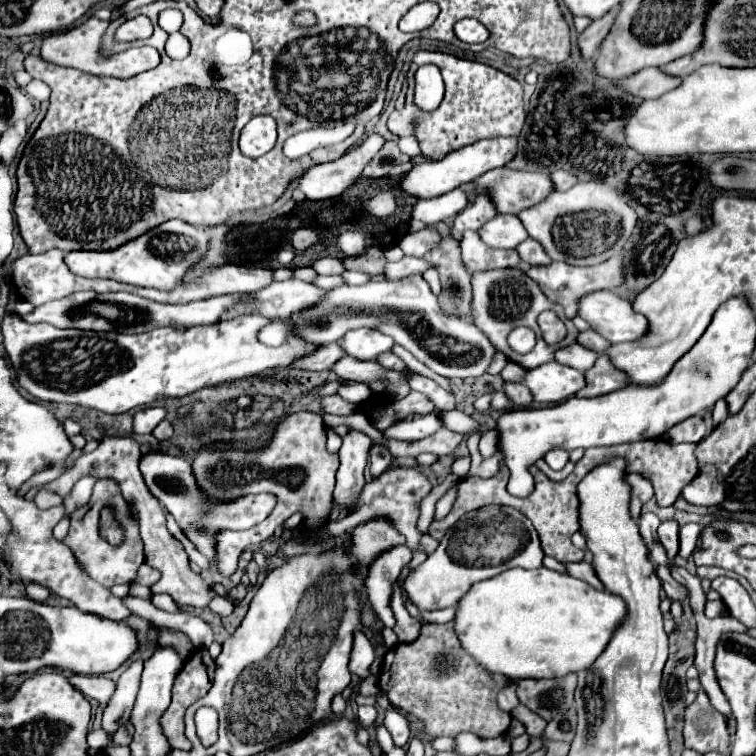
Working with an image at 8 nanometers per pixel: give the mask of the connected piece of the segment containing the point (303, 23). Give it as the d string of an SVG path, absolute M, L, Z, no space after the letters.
M299 11L299 13L293 17L293 25L295 25L295 27L309 29L309 27L317 25L317 17L315 17L315 13L311 13L311 11Z

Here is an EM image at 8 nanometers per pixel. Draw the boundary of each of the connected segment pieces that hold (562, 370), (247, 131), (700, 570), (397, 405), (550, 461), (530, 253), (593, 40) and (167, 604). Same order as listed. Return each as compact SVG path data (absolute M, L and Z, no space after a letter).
M549 361L537 369L529 369L523 383L529 387L535 401L555 405L573 397L575 391L585 385L585 377L577 369Z
M257 115L243 127L239 147L241 152L250 158L258 158L269 152L277 140L277 126L273 117Z
M697 567L697 577L701 577L701 579L715 579L719 575L739 579L739 575L733 575L733 571L727 571L727 569L721 569L721 567Z
M411 391L407 397L393 401L393 409L395 409L395 413L397 413L397 419L403 421L403 419L407 419L407 417L411 417L411 415L417 415L419 411L429 413L429 411L435 409L435 405L433 405L423 393Z
M553 449L553 451L549 451L543 459L547 461L547 465L549 465L551 469L563 469L565 463L569 461L569 453L563 451L563 449Z
M525 239L515 249L517 249L521 261L525 261L529 265L547 265L547 263L551 263L549 255L545 253L545 249L535 239Z
M607 13L605 17L593 21L577 39L579 45L579 53L583 59L591 59L595 55L595 51L599 49L601 41L607 37L609 29L613 25L613 13Z
M153 595L153 597L151 597L151 603L153 603L157 609L163 609L163 611L181 613L181 605L175 603L171 595Z

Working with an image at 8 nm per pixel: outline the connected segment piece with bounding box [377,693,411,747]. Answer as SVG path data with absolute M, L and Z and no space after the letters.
M383 693L377 695L377 704L381 709L385 709L385 723L383 723L383 725L385 725L387 731L391 733L395 745L397 745L397 747L407 745L409 739L411 739L411 731L409 731L407 719L405 719L401 713L397 713L397 711L389 705L389 701L385 701L385 695L383 695Z

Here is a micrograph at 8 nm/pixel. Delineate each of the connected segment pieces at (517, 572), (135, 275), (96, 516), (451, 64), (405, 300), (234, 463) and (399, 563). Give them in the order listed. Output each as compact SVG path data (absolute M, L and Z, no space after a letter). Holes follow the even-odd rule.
M517 567L475 583L457 603L453 623L463 649L489 673L499 673L509 679L551 679L591 667L593 661L603 653L625 613L627 609L621 597L607 591L597 591L589 583L567 573L551 571L547 567L537 567L531 571Z
M165 221L153 231L139 235L109 251L69 251L65 255L67 267L81 277L103 277L137 287L153 287L169 291L189 267L193 267L207 249L207 233L185 221Z
M97 481L95 487L93 487L93 495L91 495L89 503L71 513L71 529L69 529L67 537L63 539L63 543L73 549L75 557L81 561L81 565L91 575L91 579L95 579L103 587L113 587L117 583L133 583L133 579L137 575L137 569L145 559L141 537L137 533L137 521L131 519L131 517L123 517L125 513L131 513L131 509L129 509L129 505L125 505L123 497L121 497L121 491L117 489L117 483L115 481ZM103 507L111 507L113 513L115 513L115 519L121 523L121 529L123 529L123 535L125 535L121 545L109 545L101 537L99 519L101 519L101 509Z
M417 51L407 72L407 94L404 107L390 113L387 120L388 130L398 137L415 135L421 153L429 159L441 159L445 153L473 145L481 139L493 137L515 137L521 133L527 113L524 109L523 87L513 77L467 59L457 59L442 52ZM424 64L434 64L441 70L445 81L445 97L437 111L424 112L414 108L415 72ZM493 97L493 99L489 99ZM485 121L485 123L483 123Z
M413 273L413 275L399 279L399 281L369 281L367 285L361 285L361 287L347 287L347 285L335 287L335 289L327 291L325 297L317 305L303 309L303 311L297 311L291 317L273 319L271 323L267 323L257 333L257 339L263 345L279 347L287 341L289 335L295 335L295 337L305 339L313 345L329 345L329 343L339 341L349 329L359 329L359 327L371 327L371 329L379 329L385 335L391 335L397 345L411 351L421 363L425 363L431 371L435 371L441 377L461 377L463 379L463 377L483 375L487 371L491 355L495 353L495 347L489 343L489 339L475 325L469 325L469 321L445 315L441 311L437 297L431 293L427 281L423 279L423 273ZM413 313L417 313L421 319L425 319L435 333L441 333L445 337L453 337L453 339L463 341L463 343L471 343L473 347L481 347L481 355L473 363L459 365L459 367L439 361L437 357L433 357L431 353L421 349L415 335L407 329L405 317L413 315Z
M297 411L285 415L271 437L271 441L263 449L241 451L231 445L227 447L203 447L195 453L191 467L193 477L197 481L199 491L215 501L215 503L231 503L249 493L271 493L277 497L277 505L273 513L265 521L257 525L257 529L249 531L219 531L215 533L215 567L221 577L231 577L235 569L235 561L239 553L249 545L257 545L273 535L273 531L283 525L295 511L303 513L303 521L311 527L319 527L325 523L331 509L331 495L335 487L335 471L339 467L337 455L333 457L325 449L325 425L321 415L309 411Z
M399 545L393 547L389 553L383 553L379 561L373 561L373 565L369 567L369 577L365 581L367 595L379 619L389 629L395 627L395 615L391 611L393 583L399 579L401 569L409 565L409 561L411 561L411 551L407 549L407 545Z

